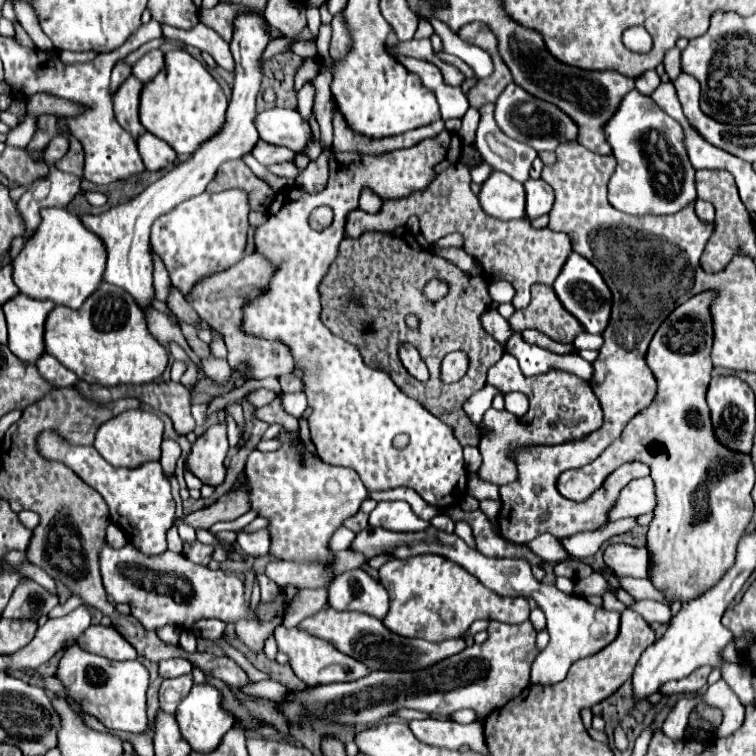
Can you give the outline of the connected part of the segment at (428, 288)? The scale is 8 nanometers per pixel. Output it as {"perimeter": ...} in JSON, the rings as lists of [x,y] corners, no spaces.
{"perimeter":[[[430,280],[430,282],[424,286],[424,298],[426,298],[428,302],[438,302],[438,300],[442,300],[446,294],[448,294],[448,284],[446,284],[446,282]]]}

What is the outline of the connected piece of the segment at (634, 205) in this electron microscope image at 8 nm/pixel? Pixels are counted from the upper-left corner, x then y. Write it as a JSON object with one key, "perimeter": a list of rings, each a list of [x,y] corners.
{"perimeter":[[[636,88],[628,92],[628,96],[622,98],[618,110],[604,126],[604,136],[608,144],[612,146],[612,152],[618,160],[616,172],[608,183],[608,201],[616,210],[632,214],[632,216],[646,216],[646,214],[674,214],[682,210],[686,204],[690,204],[696,198],[694,188],[694,168],[690,160],[686,158],[684,138],[682,138],[682,126],[670,118],[666,112],[662,112],[656,102],[650,96],[640,94]]]}

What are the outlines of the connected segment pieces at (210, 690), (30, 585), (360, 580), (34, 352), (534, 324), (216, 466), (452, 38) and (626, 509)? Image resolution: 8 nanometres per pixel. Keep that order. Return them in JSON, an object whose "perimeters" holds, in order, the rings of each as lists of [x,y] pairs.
{"perimeters":[[[[194,684],[188,698],[184,698],[180,702],[180,708],[176,712],[176,720],[178,720],[182,736],[188,740],[192,750],[208,754],[208,752],[214,752],[220,746],[224,734],[232,728],[234,712],[232,710],[224,712],[222,694],[220,694],[220,690],[216,686],[212,686],[212,684]]],[[[20,580],[8,606],[2,612],[2,618],[8,620],[38,620],[48,614],[58,604],[58,594],[48,592],[34,580]]],[[[362,568],[336,574],[326,590],[328,604],[336,610],[356,610],[380,620],[388,614],[388,592]]],[[[18,294],[12,300],[8,300],[2,306],[2,310],[6,314],[6,324],[8,324],[8,330],[10,330],[10,350],[24,364],[36,364],[40,360],[40,356],[46,352],[44,324],[46,324],[48,312],[54,310],[54,304],[50,300],[32,300],[28,296],[24,296],[24,294]]],[[[542,284],[532,286],[530,304],[516,310],[508,322],[512,324],[514,332],[534,328],[562,344],[572,344],[574,338],[584,332],[584,326],[562,306],[554,288]]],[[[222,420],[206,428],[206,432],[198,436],[198,440],[192,446],[192,452],[186,458],[186,466],[204,484],[218,486],[224,482],[224,476],[226,476],[226,468],[224,468],[226,452],[228,452],[226,420]]],[[[430,18],[430,24],[434,26],[434,32],[442,38],[444,52],[454,54],[454,56],[458,56],[462,62],[466,62],[466,64],[474,70],[474,74],[478,78],[486,78],[486,76],[492,74],[494,66],[492,66],[492,59],[488,52],[484,52],[484,50],[480,50],[480,48],[476,48],[476,46],[460,40],[460,38],[456,36],[456,32],[452,32],[452,30],[448,28],[448,24],[444,24],[442,20]]],[[[650,476],[632,480],[618,496],[616,508],[610,512],[610,520],[620,520],[628,516],[642,516],[648,512],[654,512],[656,508],[656,494],[654,494],[654,482]]]]}

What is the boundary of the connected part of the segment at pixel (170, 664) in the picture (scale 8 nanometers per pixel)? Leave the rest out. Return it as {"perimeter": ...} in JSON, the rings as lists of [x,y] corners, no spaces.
{"perimeter":[[[170,658],[160,662],[160,676],[162,678],[178,678],[192,672],[192,664],[186,658]]]}

